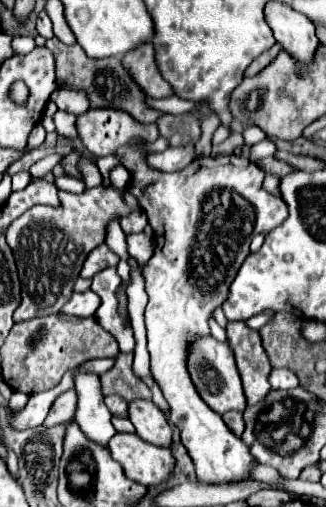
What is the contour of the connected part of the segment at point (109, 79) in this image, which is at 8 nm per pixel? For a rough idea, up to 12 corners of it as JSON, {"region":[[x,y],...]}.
{"region":[[46,41],[60,89],[86,93],[90,109],[122,109],[138,123],[162,113],[118,57],[90,59],[78,43]]}

